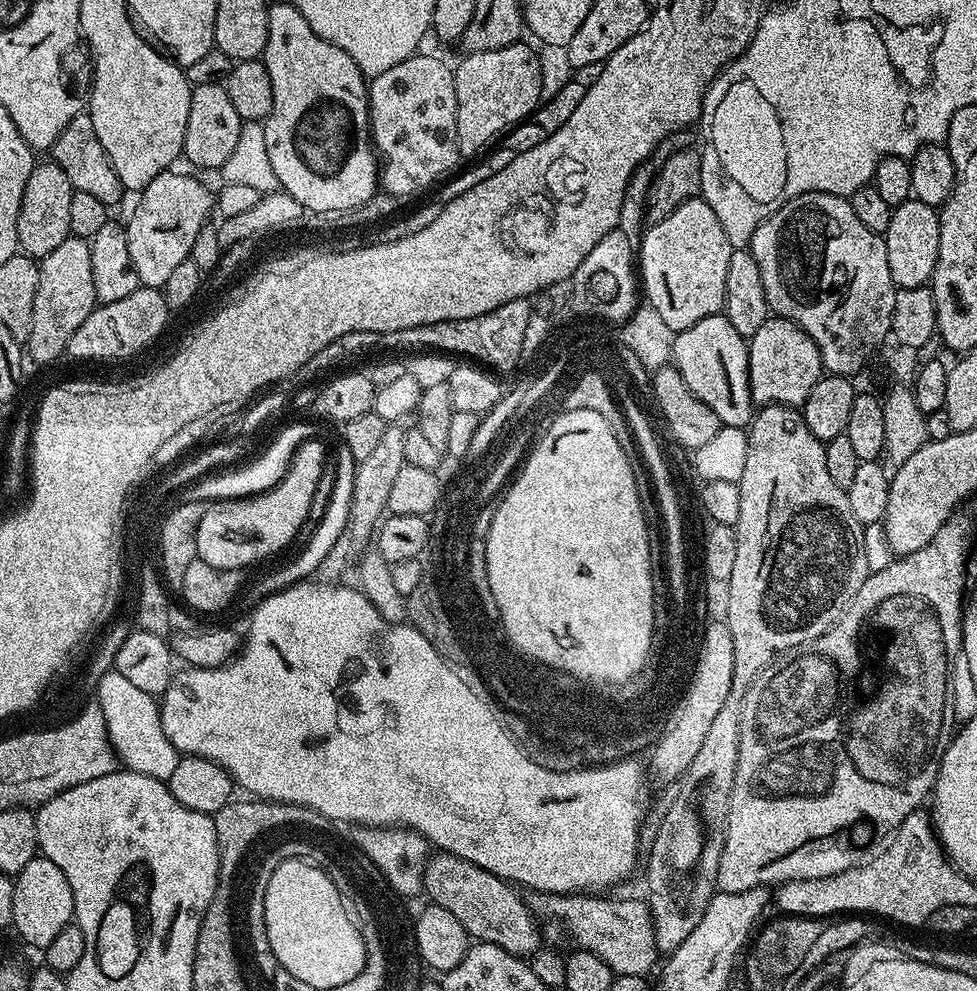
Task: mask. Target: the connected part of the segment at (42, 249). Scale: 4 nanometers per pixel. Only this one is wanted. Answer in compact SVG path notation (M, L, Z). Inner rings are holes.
M54 162L37 163L36 169L30 174L30 182L26 182L26 190L22 194L22 206L18 210L18 242L19 251L25 256L42 258L50 254L50 250L55 250L57 246L62 246L62 242L70 234L70 198L73 194L72 183L66 174Z

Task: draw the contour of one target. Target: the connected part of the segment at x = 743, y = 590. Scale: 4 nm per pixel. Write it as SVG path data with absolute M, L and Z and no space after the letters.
M769 404L761 407L753 415L747 433L746 466L742 470L742 478L739 482L742 502L735 527L738 554L734 557L734 570L726 582L726 588L728 588L726 623L730 630L730 638L734 638L734 674L732 675L730 694L726 694L726 702L722 702L722 710L718 710L714 722L710 722L710 730L706 730L706 739L702 741L702 747L698 749L698 755L694 757L694 762L690 762L690 766L680 777L678 781L680 789L676 792L676 801L669 806L668 813L665 814L664 821L661 822L660 829L657 830L656 837L652 840L652 849L648 852L648 893L646 893L646 899L648 909L652 915L654 934L656 935L656 950L660 954L671 954L674 950L678 950L678 946L682 946L682 942L686 942L686 938L690 938L694 926L698 926L698 922L702 922L702 914L706 914L706 906L711 902L714 895L716 875L718 874L720 855L724 845L724 819L728 817L730 790L734 790L734 770L738 770L738 738L742 730L742 706L746 698L746 690L750 690L756 675L767 664L771 664L773 660L777 659L778 654L787 654L793 648L802 648L805 644L809 644L811 640L817 640L819 636L826 634L826 630L834 627L837 620L848 611L849 602L856 597L858 590L862 590L862 586L870 574L868 552L864 549L865 525L860 524L858 518L854 518L854 510L850 510L847 491L840 488L838 482L834 482L834 478L830 478L830 473L826 470L825 441L820 440L814 434L810 434L810 426L806 426L803 415L795 407L786 404Z

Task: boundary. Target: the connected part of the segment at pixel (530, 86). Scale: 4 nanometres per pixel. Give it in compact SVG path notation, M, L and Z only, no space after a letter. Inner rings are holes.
M524 42L511 44L502 50L469 52L463 58L465 60L454 68L458 150L461 157L476 158L488 148L487 144L495 136L503 137L509 129L527 121L535 113L542 100L540 60Z

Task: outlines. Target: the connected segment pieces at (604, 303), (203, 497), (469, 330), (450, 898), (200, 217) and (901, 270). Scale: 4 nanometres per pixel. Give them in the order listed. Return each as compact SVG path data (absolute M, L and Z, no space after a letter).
M622 228L606 234L594 250L579 264L571 277L572 294L569 311L573 315L626 318L631 316L638 304L638 276L636 273L636 252L634 242Z
M292 424L289 428L282 429L273 438L272 445L261 456L253 455L251 459L239 466L232 466L227 470L216 470L209 475L201 476L199 480L185 484L179 489L178 500L182 503L193 501L194 498L198 498L202 503L217 500L243 500L245 496L257 496L260 492L270 490L288 473L292 455L298 450L298 446L302 446L302 442L313 439L313 436L314 432L310 425Z
M526 298L512 299L472 319L443 320L440 323L428 323L426 326L408 327L400 340L408 346L422 346L424 348L421 349L424 350L450 356L460 354L462 358L482 363L495 371L508 372L520 364L516 354L520 348L526 318L530 314L528 303Z
M437 851L424 867L424 892L431 903L450 910L473 941L493 944L521 958L531 957L541 947L538 921L525 899L516 894L517 889L508 881L474 866L474 862Z
M177 170L158 174L138 193L136 205L132 208L132 217L126 220L130 262L145 288L163 289L166 278L182 262L192 255L194 238L209 223L208 215L214 212L214 192L206 185L199 184L192 176L183 176Z
M910 198L893 207L890 226L882 235L890 258L890 278L897 289L925 287L931 281L938 262L939 211L926 206L926 202Z

